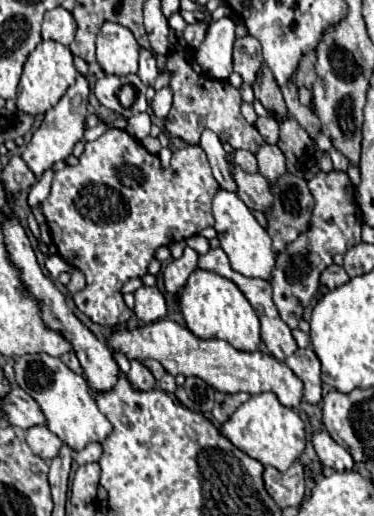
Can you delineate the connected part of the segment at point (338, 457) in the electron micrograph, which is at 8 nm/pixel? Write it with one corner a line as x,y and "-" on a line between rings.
315,432
311,436
311,442
317,450
317,456
319,460
327,466
327,468
333,468
337,472
343,472
343,470
353,470
355,468
355,460
353,456
343,448
339,446
327,432

